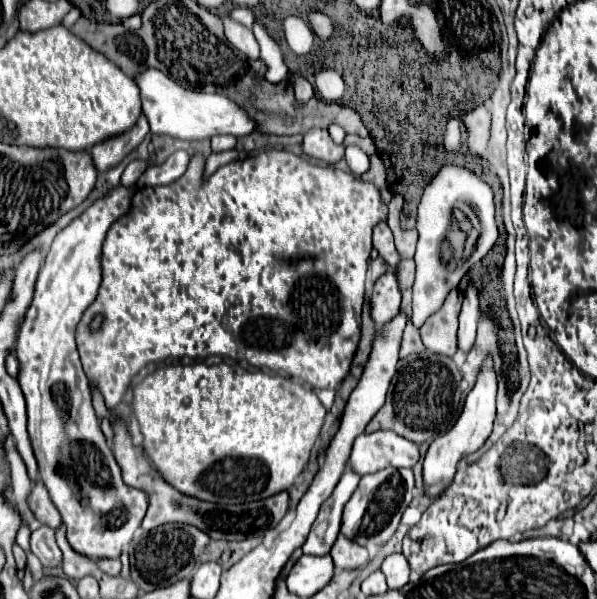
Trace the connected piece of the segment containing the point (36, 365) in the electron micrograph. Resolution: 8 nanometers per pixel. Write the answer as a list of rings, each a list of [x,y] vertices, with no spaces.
[[[120,186],[108,196],[96,200],[82,216],[72,220],[52,242],[52,248],[44,260],[44,266],[40,268],[38,280],[36,280],[36,292],[34,300],[26,312],[26,320],[22,322],[22,328],[18,332],[16,340],[16,354],[20,360],[20,386],[28,402],[28,434],[32,440],[32,448],[38,460],[40,478],[46,484],[52,502],[62,514],[62,520],[66,524],[68,542],[70,546],[86,554],[90,558],[120,558],[122,546],[132,542],[134,530],[140,528],[142,518],[146,516],[148,500],[142,490],[136,490],[128,486],[122,480],[122,470],[100,430],[100,422],[96,418],[96,412],[92,408],[92,396],[88,378],[82,370],[76,342],[74,342],[74,330],[78,320],[82,318],[82,312],[92,304],[96,298],[98,286],[100,286],[100,248],[104,242],[104,236],[114,220],[124,216],[130,208],[132,190]]]

